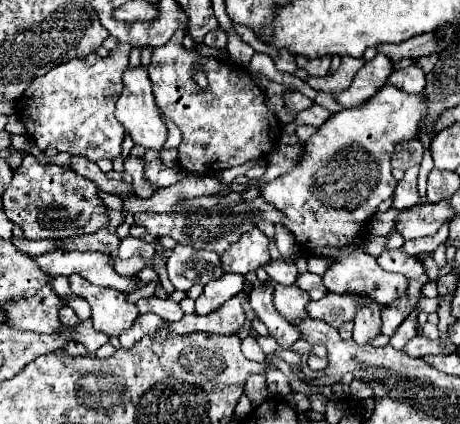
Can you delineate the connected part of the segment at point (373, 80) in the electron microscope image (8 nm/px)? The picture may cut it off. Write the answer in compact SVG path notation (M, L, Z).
M379 52L355 74L355 80L349 86L349 90L335 96L335 100L343 108L355 108L357 104L365 104L363 100L373 98L387 84L391 72L393 72L393 60L389 60L385 54Z

